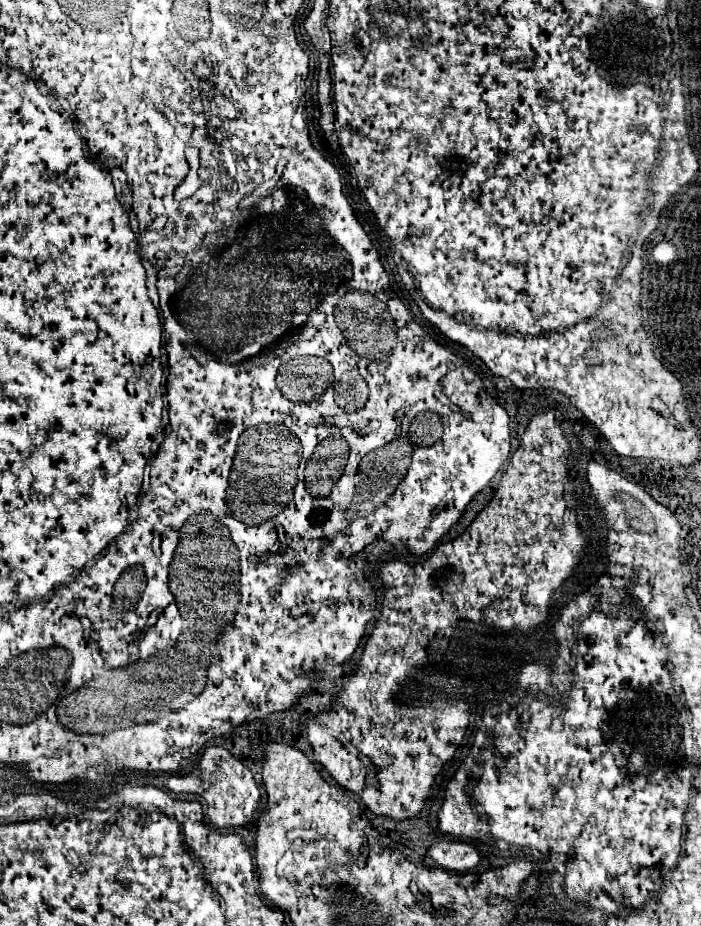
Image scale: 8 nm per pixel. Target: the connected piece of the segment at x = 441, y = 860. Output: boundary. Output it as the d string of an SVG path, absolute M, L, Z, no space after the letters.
M439 841L430 845L430 857L446 871L464 873L480 863L478 851L470 843L463 841Z

